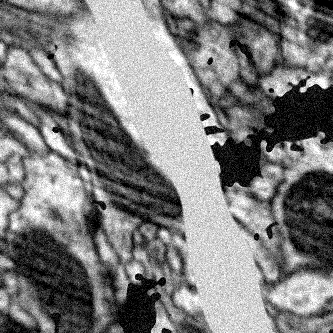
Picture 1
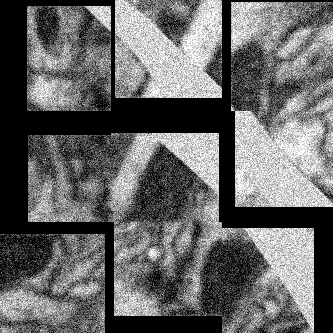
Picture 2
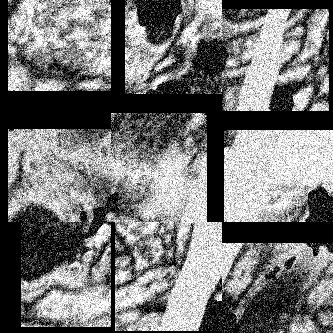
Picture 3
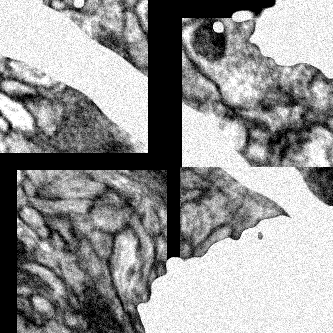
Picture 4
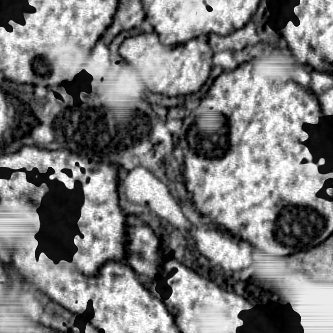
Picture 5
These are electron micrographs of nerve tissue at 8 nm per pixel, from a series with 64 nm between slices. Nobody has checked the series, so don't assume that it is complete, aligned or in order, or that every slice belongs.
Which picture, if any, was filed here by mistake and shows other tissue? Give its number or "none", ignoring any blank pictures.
5

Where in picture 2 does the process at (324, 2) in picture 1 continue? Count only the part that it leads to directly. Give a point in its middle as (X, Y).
(56, 27)

